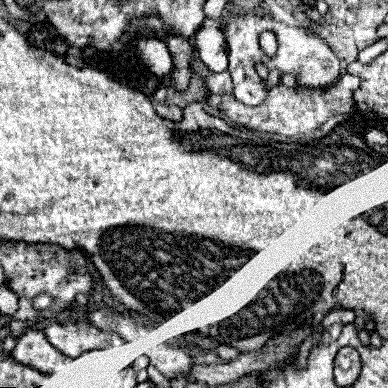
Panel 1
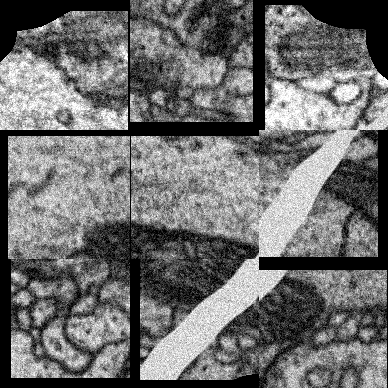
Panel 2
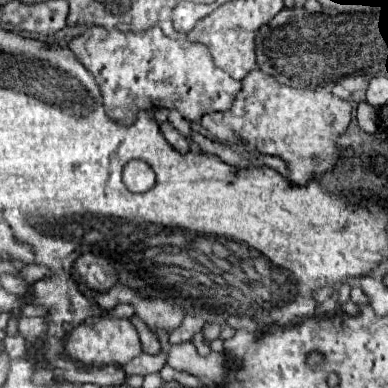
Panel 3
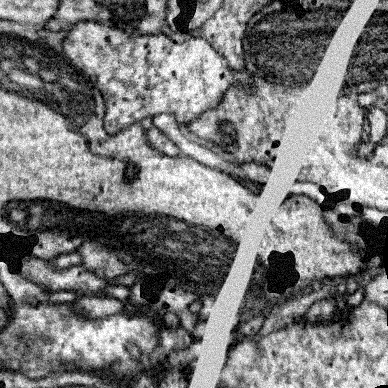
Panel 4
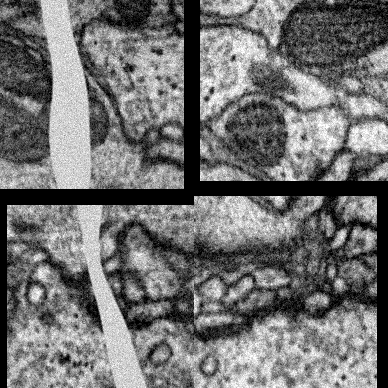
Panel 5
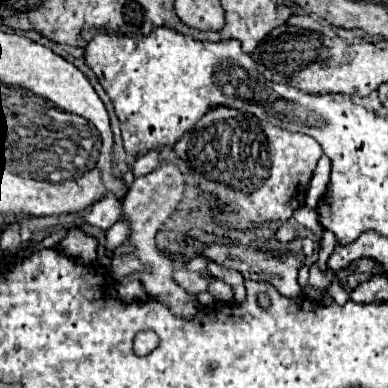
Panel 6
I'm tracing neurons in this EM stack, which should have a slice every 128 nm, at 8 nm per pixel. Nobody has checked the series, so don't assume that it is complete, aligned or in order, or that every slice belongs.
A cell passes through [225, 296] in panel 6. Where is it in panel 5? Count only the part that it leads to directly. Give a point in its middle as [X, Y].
[214, 288]

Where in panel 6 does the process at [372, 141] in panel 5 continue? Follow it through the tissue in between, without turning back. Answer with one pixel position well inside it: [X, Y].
[320, 179]

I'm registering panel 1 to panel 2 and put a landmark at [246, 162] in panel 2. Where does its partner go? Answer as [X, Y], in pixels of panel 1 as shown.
[252, 159]

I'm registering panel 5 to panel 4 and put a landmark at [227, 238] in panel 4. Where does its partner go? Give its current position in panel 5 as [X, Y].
[246, 240]

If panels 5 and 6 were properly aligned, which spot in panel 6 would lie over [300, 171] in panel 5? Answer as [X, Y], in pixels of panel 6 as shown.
[279, 186]

